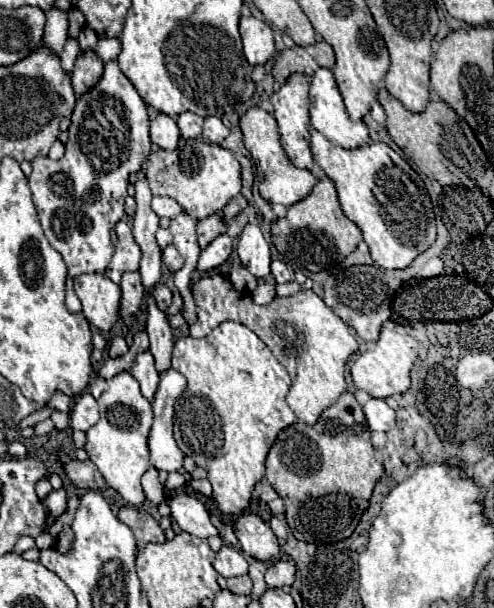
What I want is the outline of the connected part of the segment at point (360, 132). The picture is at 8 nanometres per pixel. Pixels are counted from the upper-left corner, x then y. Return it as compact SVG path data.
M319 68L313 78L309 89L309 114L310 114L310 131L311 128L319 130L323 136L327 136L333 144L341 146L341 148L359 148L365 142L369 142L369 134L367 134L367 126L363 122L353 122L345 110L343 98L339 94L339 88L335 84L333 72L329 68Z

